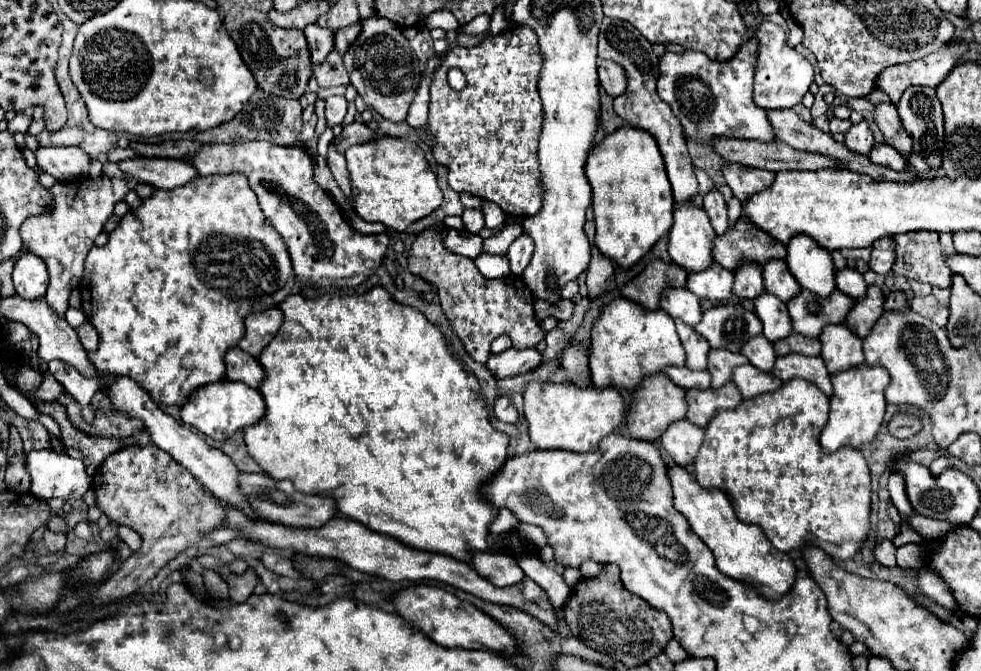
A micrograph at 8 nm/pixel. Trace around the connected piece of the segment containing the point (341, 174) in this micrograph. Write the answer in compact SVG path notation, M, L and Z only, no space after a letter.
M333 141L329 143L329 151L327 151L327 163L329 163L329 167L331 167L331 173L333 173L333 177L337 179L337 183L339 183L339 187L341 187L341 191L347 195L347 199L349 199L349 175L347 175L347 169L345 169L345 155L341 153L339 155L339 151L335 151L337 147L333 144Z

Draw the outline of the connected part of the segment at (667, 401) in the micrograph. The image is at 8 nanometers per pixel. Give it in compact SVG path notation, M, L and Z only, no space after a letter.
M657 373L657 375L647 375L639 387L633 391L631 407L627 413L627 427L631 437L643 439L643 441L659 441L661 433L675 421L685 419L687 413L687 399L685 399L685 389L671 383L667 375Z

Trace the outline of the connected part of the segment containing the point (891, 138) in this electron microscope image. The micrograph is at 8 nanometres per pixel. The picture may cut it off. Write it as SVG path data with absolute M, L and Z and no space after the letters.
M881 103L875 107L875 123L885 137L885 143L899 149L899 153L905 157L911 153L911 137L903 129L897 107L893 103Z

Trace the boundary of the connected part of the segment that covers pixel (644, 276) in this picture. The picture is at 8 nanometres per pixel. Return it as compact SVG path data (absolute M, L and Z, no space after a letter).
M651 259L647 267L621 289L621 293L645 309L657 309L659 295L665 287L685 287L685 283L687 271L683 267L663 259Z

